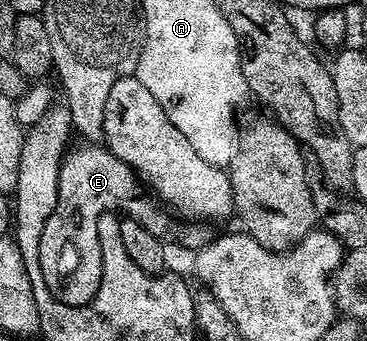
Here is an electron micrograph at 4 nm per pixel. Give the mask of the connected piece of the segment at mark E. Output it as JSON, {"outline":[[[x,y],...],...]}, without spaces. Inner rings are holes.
{"outline":[[[87,140],[79,144],[81,146],[76,151],[73,149],[60,163],[54,212],[50,212],[46,228],[42,228],[42,240],[38,244],[38,264],[42,268],[44,286],[55,301],[67,306],[75,306],[81,301],[80,289],[83,288],[84,282],[90,281],[91,278],[92,281],[99,279],[102,268],[102,244],[98,240],[98,220],[109,212],[122,212],[138,192],[137,175],[125,162],[118,161],[106,145]]]}

